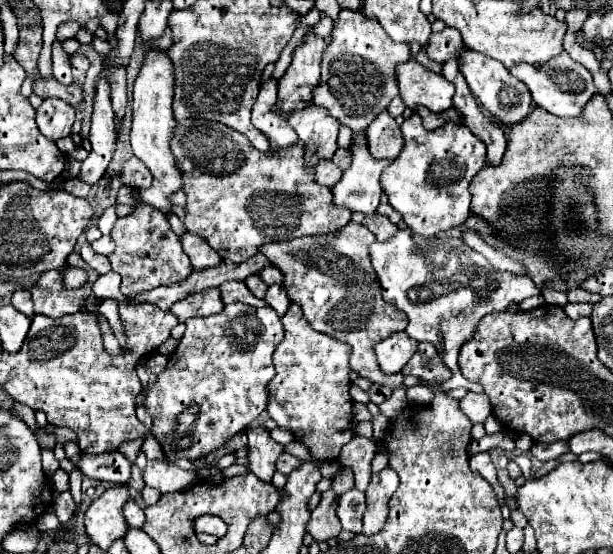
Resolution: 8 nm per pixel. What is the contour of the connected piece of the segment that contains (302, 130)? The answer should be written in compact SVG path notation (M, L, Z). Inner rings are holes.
M314 103L310 107L306 107L304 111L296 111L288 117L290 127L298 133L298 139L304 143L306 153L304 153L304 167L314 169L322 159L332 159L332 155L336 153L338 145L336 145L336 137L338 137L338 127L340 121L332 119L332 115L328 115L328 111L324 111L324 107L316 107Z

